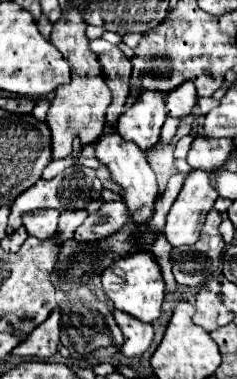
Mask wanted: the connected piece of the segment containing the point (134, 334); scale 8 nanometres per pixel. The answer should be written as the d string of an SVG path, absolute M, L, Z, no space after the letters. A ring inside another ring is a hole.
M115 309L115 321L121 327L123 335L125 335L125 343L121 347L125 357L135 357L141 355L153 339L153 325L151 323L143 323L143 321L135 321L129 313L119 313L119 309Z

